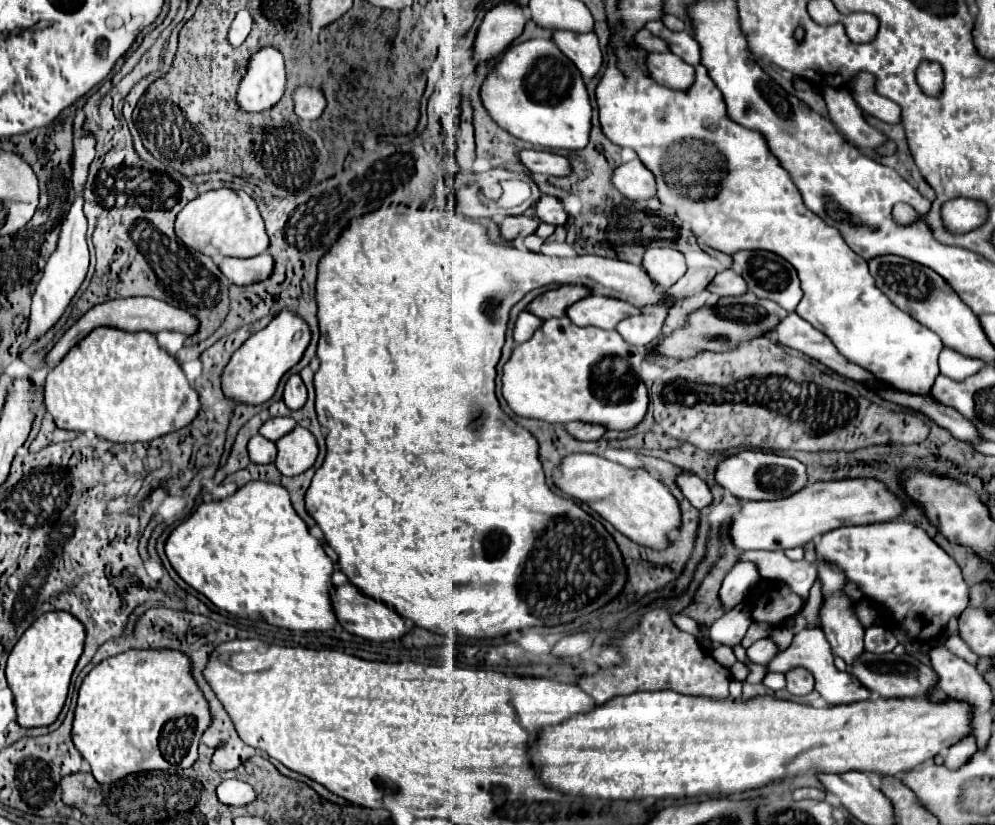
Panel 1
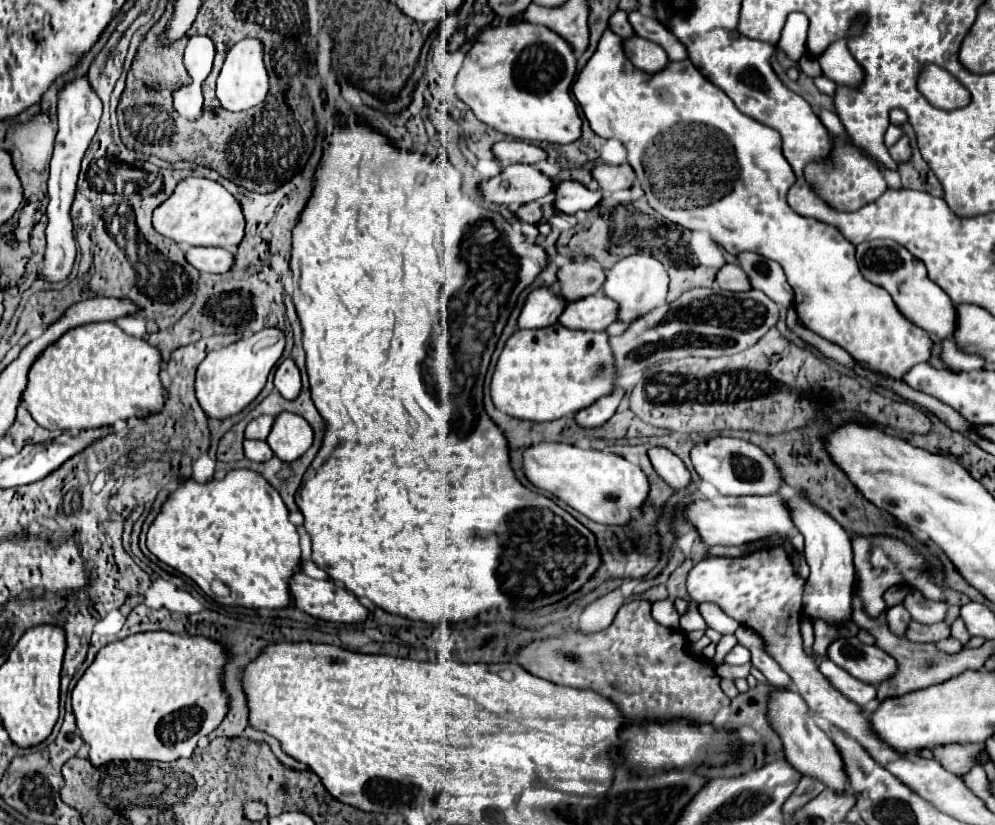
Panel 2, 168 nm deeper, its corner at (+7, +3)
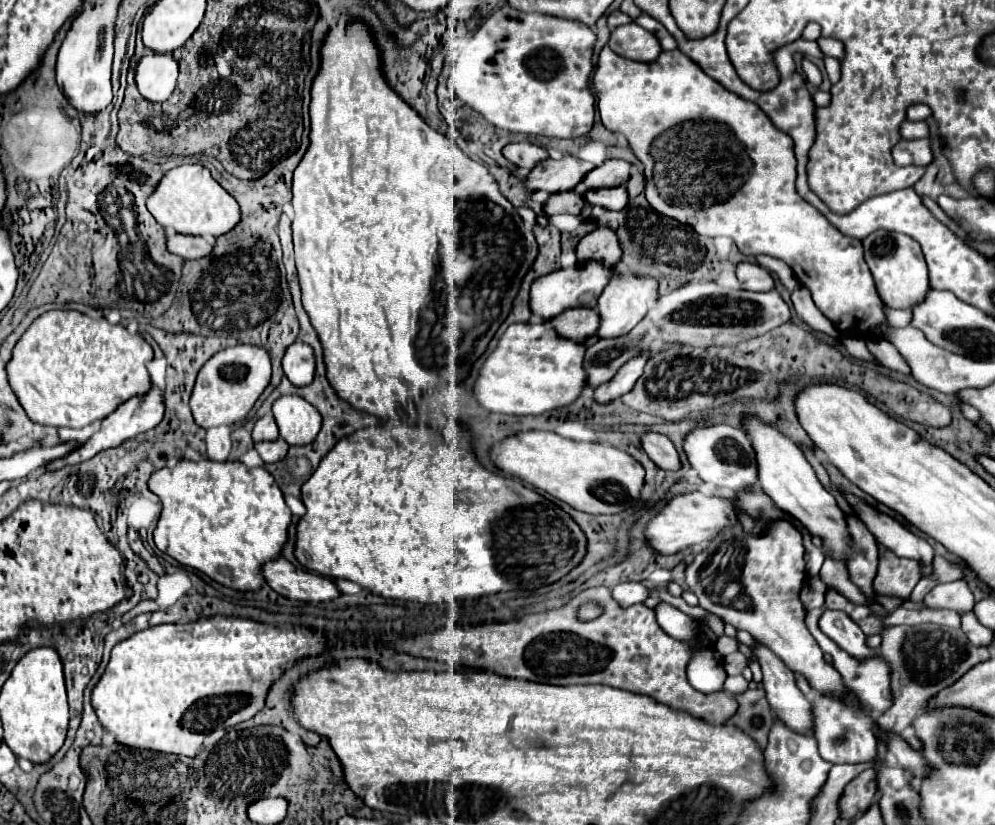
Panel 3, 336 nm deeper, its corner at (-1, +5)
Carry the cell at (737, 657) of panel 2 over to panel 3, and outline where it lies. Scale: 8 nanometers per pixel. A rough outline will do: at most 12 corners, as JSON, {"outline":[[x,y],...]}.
{"outline":[[741,652],[725,656],[725,672],[741,674],[747,658]]}

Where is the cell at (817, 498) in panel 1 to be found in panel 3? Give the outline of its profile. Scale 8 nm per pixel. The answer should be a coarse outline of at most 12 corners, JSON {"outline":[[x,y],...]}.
{"outline":[[673,496],[645,542],[677,554],[735,524],[733,498]]}

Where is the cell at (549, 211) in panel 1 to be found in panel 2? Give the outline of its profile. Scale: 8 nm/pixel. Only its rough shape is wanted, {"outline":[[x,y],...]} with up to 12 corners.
{"outline":[[579,182],[553,188],[555,210],[575,214],[599,204],[601,194]]}

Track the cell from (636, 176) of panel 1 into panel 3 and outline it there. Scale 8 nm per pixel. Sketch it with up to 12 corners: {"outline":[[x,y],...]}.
{"outline":[[605,160],[585,174],[577,190],[621,186],[629,180],[625,160]]}

